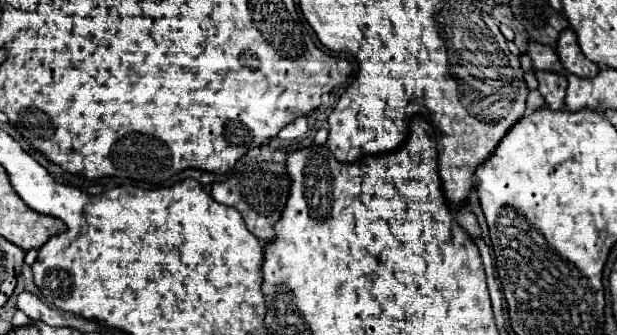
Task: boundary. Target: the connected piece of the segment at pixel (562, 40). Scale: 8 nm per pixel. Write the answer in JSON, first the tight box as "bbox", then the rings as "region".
{"bbox":[556,28,598,78],"region":[[[566,28],[560,32],[558,44],[556,44],[556,54],[562,62],[562,66],[576,76],[582,78],[592,78],[598,74],[598,66],[590,60],[586,60],[586,56],[582,54],[578,42],[576,42],[576,34],[572,28]]]}

